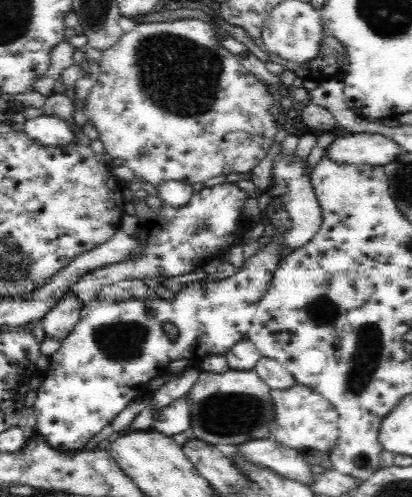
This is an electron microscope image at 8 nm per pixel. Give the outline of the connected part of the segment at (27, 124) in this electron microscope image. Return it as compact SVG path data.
M40 115L24 122L24 133L39 144L63 148L78 142L73 127L57 115Z

